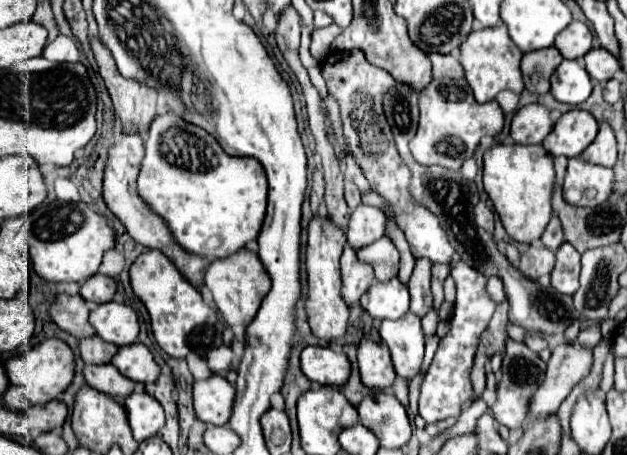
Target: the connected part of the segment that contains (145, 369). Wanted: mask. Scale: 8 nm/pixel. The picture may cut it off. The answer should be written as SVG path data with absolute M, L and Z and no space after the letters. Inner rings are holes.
M132 343L120 347L112 359L114 367L128 379L140 383L154 383L160 375L160 367L156 365L150 349L142 343Z

